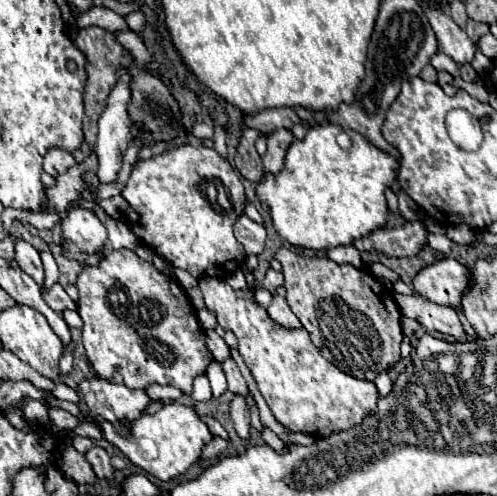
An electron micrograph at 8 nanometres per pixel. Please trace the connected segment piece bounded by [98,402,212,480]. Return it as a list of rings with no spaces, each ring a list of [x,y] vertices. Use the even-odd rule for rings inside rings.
[[[168,402],[154,414],[142,414],[138,420],[130,422],[126,436],[118,434],[116,426],[106,420],[98,420],[98,428],[102,430],[104,438],[118,446],[132,464],[158,480],[172,480],[184,474],[200,458],[202,448],[212,440],[212,434],[208,432],[206,424],[200,422],[198,414],[178,402]]]

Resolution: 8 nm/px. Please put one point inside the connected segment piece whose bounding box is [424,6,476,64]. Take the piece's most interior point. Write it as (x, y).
(455, 42)

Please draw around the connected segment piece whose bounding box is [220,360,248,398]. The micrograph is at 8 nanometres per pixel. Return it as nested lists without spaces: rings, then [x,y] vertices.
[[[224,360],[220,362],[224,374],[226,374],[226,380],[228,380],[228,390],[234,392],[234,394],[242,394],[248,398],[248,386],[246,386],[246,380],[242,378],[238,366],[234,360]]]

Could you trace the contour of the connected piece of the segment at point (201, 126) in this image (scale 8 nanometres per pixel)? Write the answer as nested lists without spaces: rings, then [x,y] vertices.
[[[194,122],[194,126],[190,128],[190,132],[192,132],[196,138],[200,138],[200,140],[214,136],[214,128],[208,126],[208,124],[204,124],[204,122]]]

